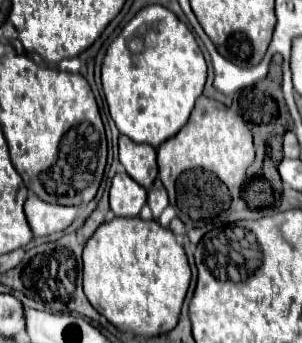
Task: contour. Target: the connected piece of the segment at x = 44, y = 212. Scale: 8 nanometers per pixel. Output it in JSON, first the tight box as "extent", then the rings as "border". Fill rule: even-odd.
{"extent":[24,193,78,237],"border":[[[34,193],[26,199],[24,205],[28,223],[34,231],[36,237],[44,237],[50,233],[64,231],[66,227],[72,225],[72,221],[78,217],[78,207],[62,207],[62,205],[52,205],[46,201],[40,201]]]}

